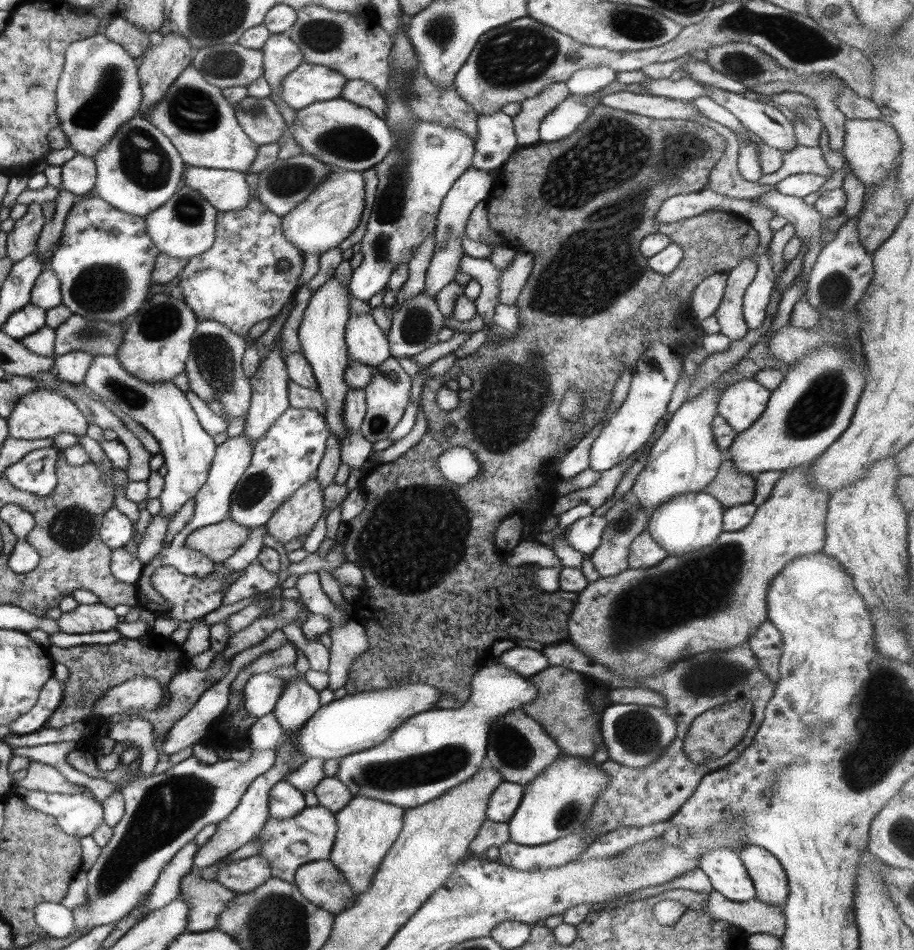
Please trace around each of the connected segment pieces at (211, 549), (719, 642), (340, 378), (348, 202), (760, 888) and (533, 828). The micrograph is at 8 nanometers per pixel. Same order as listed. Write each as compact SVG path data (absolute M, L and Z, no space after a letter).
M225 519L217 524L196 528L185 538L185 548L205 555L213 563L222 563L247 541L252 530Z
M809 464L785 471L775 483L767 500L756 506L754 515L743 530L721 532L709 547L693 549L681 556L666 556L659 564L649 568L627 568L619 574L588 582L587 586L578 592L578 599L567 621L566 641L592 662L604 664L612 674L634 680L657 674L673 662L657 656L647 656L639 664L615 664L613 656L617 652L625 652L625 644L633 640L649 640L657 634L671 632L673 628L687 626L695 630L695 634L691 634L691 642L683 650L679 650L679 660L706 650L725 650L746 643L757 632L759 625L768 620L766 592L774 576L794 558L820 552L824 545L824 522L829 494L808 484L808 468Z
M333 274L327 283L311 295L298 328L301 353L311 367L312 375L316 380L317 391L321 393L321 399L325 403L323 415L326 428L336 438L336 442L339 442L339 447L342 440L348 435L342 417L343 399L349 390L344 381L344 372L349 361L344 342L344 328L347 316L349 316L347 302L349 302L348 287L345 287L341 281L337 281L335 274Z
M333 169L324 181L316 186L303 202L281 216L283 236L302 253L317 256L329 249L335 249L359 224L363 210L363 178L360 172Z
M745 845L737 853L752 881L755 899L781 910L788 890L779 861L767 850L755 845Z
M563 755L524 786L523 798L507 822L509 840L521 846L539 846L563 838L589 817L597 795L609 778L589 757Z

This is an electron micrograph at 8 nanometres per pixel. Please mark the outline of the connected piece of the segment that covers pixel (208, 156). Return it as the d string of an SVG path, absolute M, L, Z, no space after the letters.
M191 63L179 73L165 96L145 112L145 120L170 140L186 166L248 173L257 156L258 145L242 131L220 88L211 86Z

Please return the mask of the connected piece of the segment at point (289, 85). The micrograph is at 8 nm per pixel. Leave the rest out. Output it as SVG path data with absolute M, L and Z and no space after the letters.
M302 62L281 81L280 99L297 111L315 102L340 96L348 80L323 65Z

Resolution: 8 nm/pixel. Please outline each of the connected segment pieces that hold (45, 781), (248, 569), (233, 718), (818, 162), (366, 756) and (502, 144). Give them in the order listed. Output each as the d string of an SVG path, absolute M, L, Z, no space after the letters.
M28 759L25 778L19 779L19 781L7 780L7 783L11 783L17 788L35 790L35 792L43 792L45 794L79 794L89 799L93 799L94 797L87 788L71 785L57 770L31 759Z
M256 560L247 565L244 570L243 575L229 584L223 592L223 604L235 604L256 592L265 593L277 589L277 575L263 569Z
M242 694L242 699L240 700L237 709L232 713L225 713L224 711L219 717L214 718L206 728L206 733L199 742L211 750L215 750L215 748L232 750L234 747L245 745L247 736L246 730L255 722L255 719L257 718L253 718L246 713Z
M795 145L789 152L782 153L782 165L770 175L761 175L756 183L776 185L792 174L816 174L829 178L832 173L821 155L819 145L806 147Z
M494 662L491 666L479 667L472 676L470 687L471 694L467 702L459 708L453 708L453 712L451 710L419 712L419 714L407 718L399 728L392 730L381 744L343 756L339 760L337 774L334 778L347 787L352 797L379 800L403 810L422 806L443 796L442 794L451 787L469 780L485 764L487 733L491 721L502 717L508 710L527 704L527 701L535 696L536 691L527 677L519 676L498 662Z
M499 110L493 114L477 116L476 125L478 137L472 144L474 151L472 152L470 167L483 171L490 171L491 169L500 167L517 146L512 127L512 118Z

